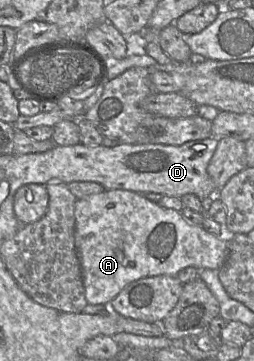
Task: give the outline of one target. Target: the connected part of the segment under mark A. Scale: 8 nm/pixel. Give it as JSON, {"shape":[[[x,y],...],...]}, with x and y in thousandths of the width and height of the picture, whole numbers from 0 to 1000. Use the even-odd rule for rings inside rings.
{"shape":[[[409,526],[295,560],[295,684],[323,745],[346,842],[429,845],[504,787],[567,767],[693,765],[732,740],[862,748],[898,706],[894,668],[791,626],[744,620],[709,587],[630,573],[547,535],[504,526]]]}

